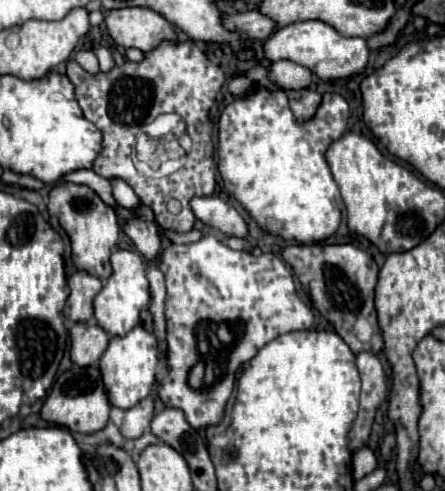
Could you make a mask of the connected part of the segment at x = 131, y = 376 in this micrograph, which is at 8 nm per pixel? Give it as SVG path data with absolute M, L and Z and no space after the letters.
M136 326L126 336L114 336L100 358L100 372L110 396L110 402L122 410L136 406L142 398L146 398L156 382L156 366L158 366L158 338L146 332L142 326Z

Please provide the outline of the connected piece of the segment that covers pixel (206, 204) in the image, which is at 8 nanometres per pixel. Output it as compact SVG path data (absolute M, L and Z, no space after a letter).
M198 196L190 200L190 208L198 220L228 236L244 238L248 228L238 210L218 196Z

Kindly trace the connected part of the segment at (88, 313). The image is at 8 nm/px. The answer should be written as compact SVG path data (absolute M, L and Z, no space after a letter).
M74 272L68 278L70 296L66 300L64 316L74 322L88 322L94 318L94 296L102 290L102 280L88 272Z

